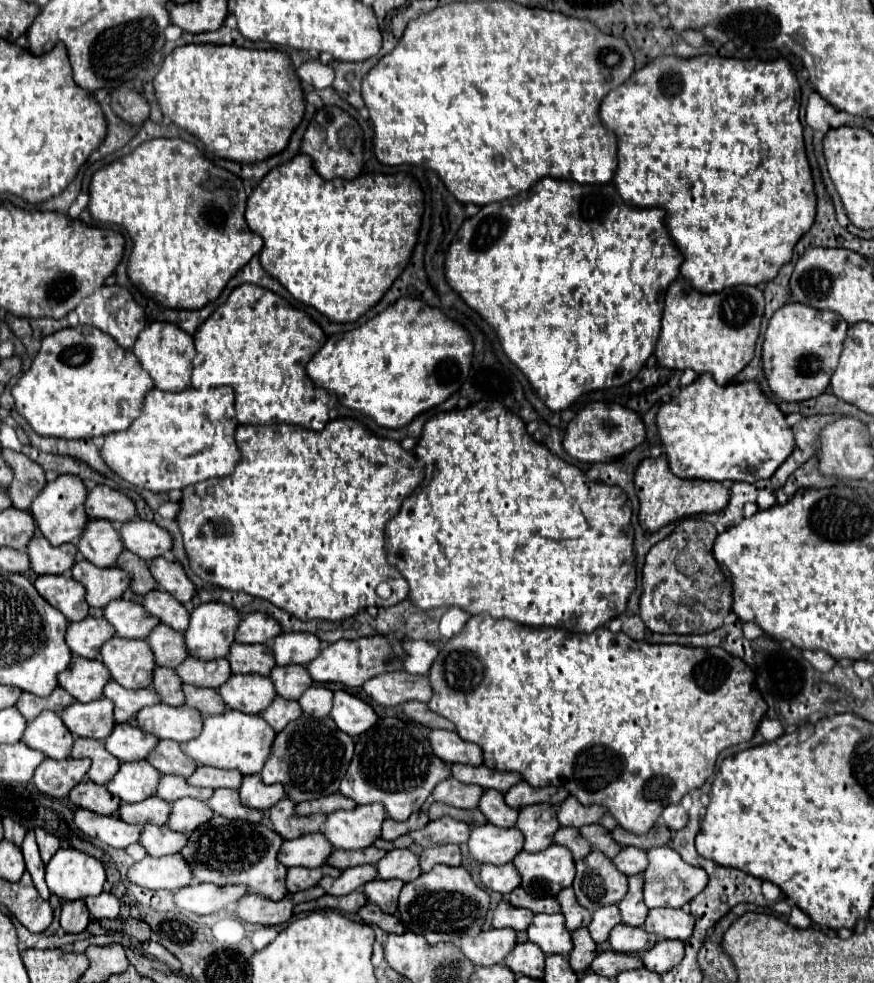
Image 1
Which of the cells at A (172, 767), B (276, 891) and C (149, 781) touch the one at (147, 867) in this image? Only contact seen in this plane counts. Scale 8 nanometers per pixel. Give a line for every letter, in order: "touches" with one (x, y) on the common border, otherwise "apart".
A: apart
B: touches (187, 865)
C: apart

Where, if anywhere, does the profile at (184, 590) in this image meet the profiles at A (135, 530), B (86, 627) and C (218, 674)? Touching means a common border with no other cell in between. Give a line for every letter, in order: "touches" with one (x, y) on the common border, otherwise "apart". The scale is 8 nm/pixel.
A: touches (154, 557)
B: apart
C: apart

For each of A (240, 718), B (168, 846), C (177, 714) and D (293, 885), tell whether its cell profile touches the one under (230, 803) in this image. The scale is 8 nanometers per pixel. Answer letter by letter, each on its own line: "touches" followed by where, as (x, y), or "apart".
A: apart
B: apart
C: apart
D: apart

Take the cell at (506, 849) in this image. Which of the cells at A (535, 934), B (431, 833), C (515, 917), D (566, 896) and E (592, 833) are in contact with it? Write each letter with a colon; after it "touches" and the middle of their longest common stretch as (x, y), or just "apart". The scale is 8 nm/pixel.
A: apart
B: touches (468, 837)
C: apart
D: apart
E: apart

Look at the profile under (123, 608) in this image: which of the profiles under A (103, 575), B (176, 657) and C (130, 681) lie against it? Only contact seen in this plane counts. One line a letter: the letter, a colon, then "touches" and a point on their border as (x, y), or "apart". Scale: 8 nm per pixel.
A: touches (110, 601)
B: touches (151, 629)
C: touches (128, 639)

